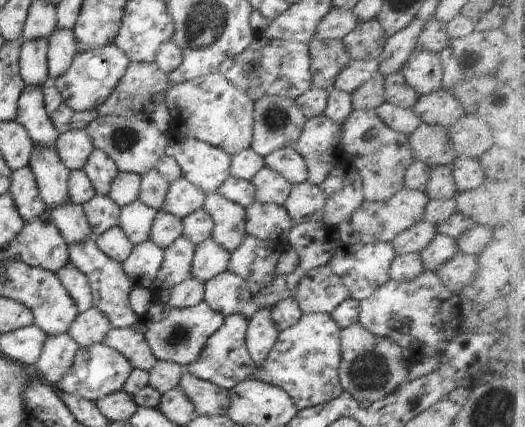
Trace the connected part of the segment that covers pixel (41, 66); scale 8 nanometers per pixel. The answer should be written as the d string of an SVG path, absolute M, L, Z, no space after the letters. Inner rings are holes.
M48 39L25 41L20 46L20 78L25 86L41 87L50 83L48 74Z

